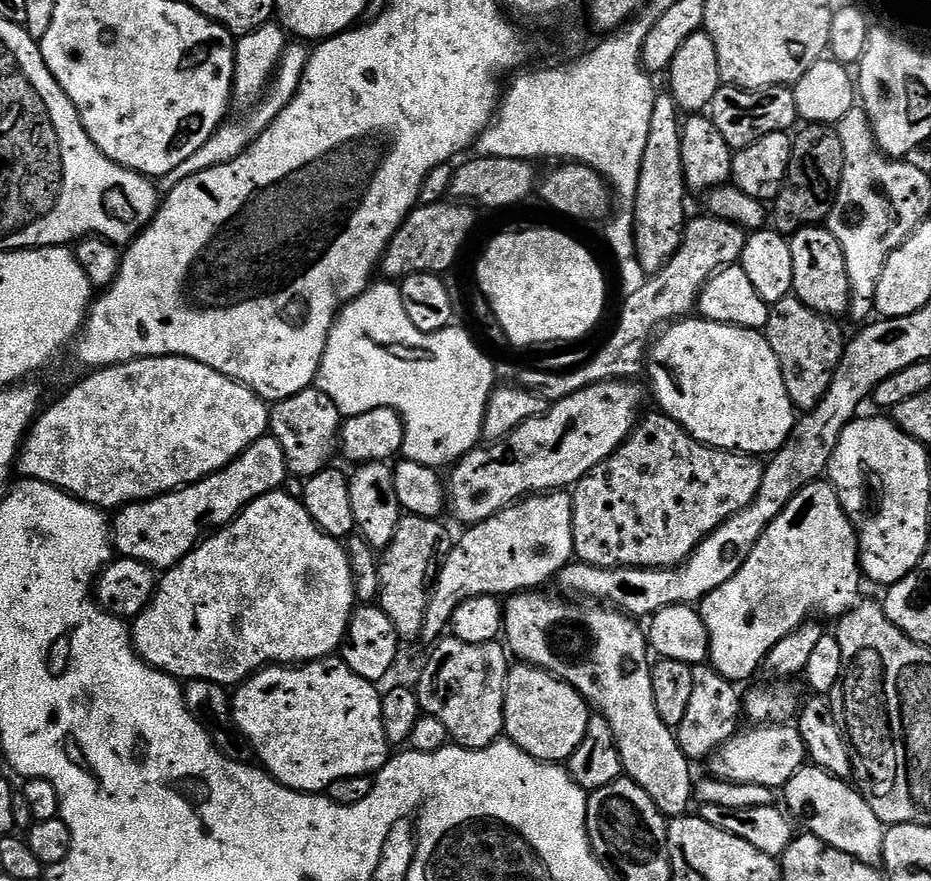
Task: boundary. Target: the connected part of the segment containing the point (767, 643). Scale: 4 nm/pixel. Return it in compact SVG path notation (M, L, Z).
M818 479L802 490L798 490L798 494L794 494L794 498L790 498L786 510L782 510L782 514L778 514L778 518L774 518L774 522L770 522L770 526L764 531L762 538L758 538L758 542L754 546L754 550L750 550L750 558L746 558L742 570L738 570L738 574L734 574L734 578L730 578L730 582L722 582L722 586L718 586L718 590L714 590L705 600L700 601L698 611L702 622L706 622L708 641L710 642L710 650L708 651L710 667L718 674L722 674L722 678L733 682L750 679L756 671L758 673L761 671L770 650L774 646L778 646L778 642L782 642L782 638L786 638L786 634L790 634L795 628L801 628L809 618L815 617L812 616L815 612L821 612L824 616L832 616L831 618L839 618L845 616L851 608L861 603L860 580L862 581L862 573L857 525L854 523L853 517L848 516L842 510L836 489L832 487L831 483Z

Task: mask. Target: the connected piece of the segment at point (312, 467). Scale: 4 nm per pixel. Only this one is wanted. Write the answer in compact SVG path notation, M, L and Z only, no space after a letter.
M313 386L285 400L277 400L270 408L270 435L282 446L286 466L293 477L307 478L329 467L338 456L338 441L342 417L338 406L330 402L327 394Z

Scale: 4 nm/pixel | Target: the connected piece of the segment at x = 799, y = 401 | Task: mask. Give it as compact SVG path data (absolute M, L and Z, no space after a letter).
M794 294L769 307L768 321L762 331L770 342L770 350L774 350L774 358L778 358L792 407L801 413L822 402L836 377L840 361L844 359L846 335L836 324L839 323L833 317L810 310L810 306L806 306Z

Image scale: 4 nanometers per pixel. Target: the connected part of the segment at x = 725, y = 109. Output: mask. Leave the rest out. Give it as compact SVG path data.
M722 86L718 94L714 94L714 102L706 112L714 126L718 126L722 138L726 138L734 150L750 146L758 142L758 138L766 138L766 134L788 132L798 124L798 106L794 102L792 88L788 86L770 86L758 90Z

